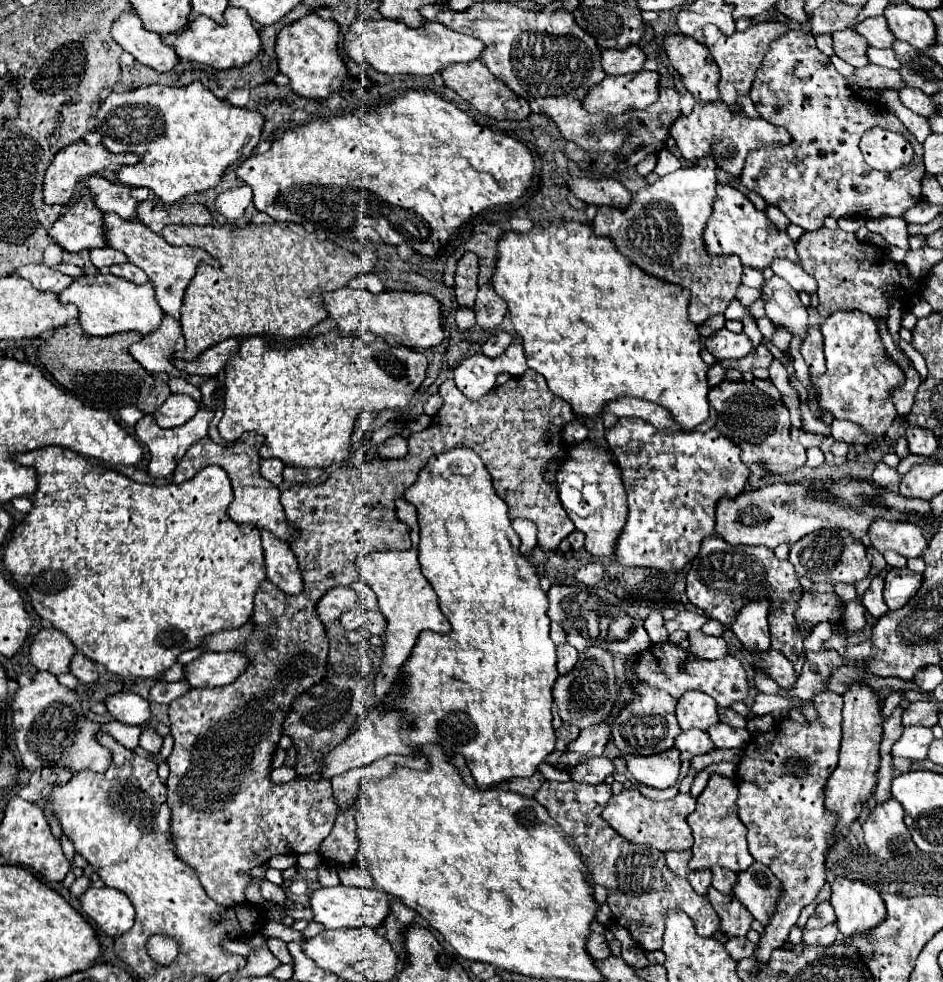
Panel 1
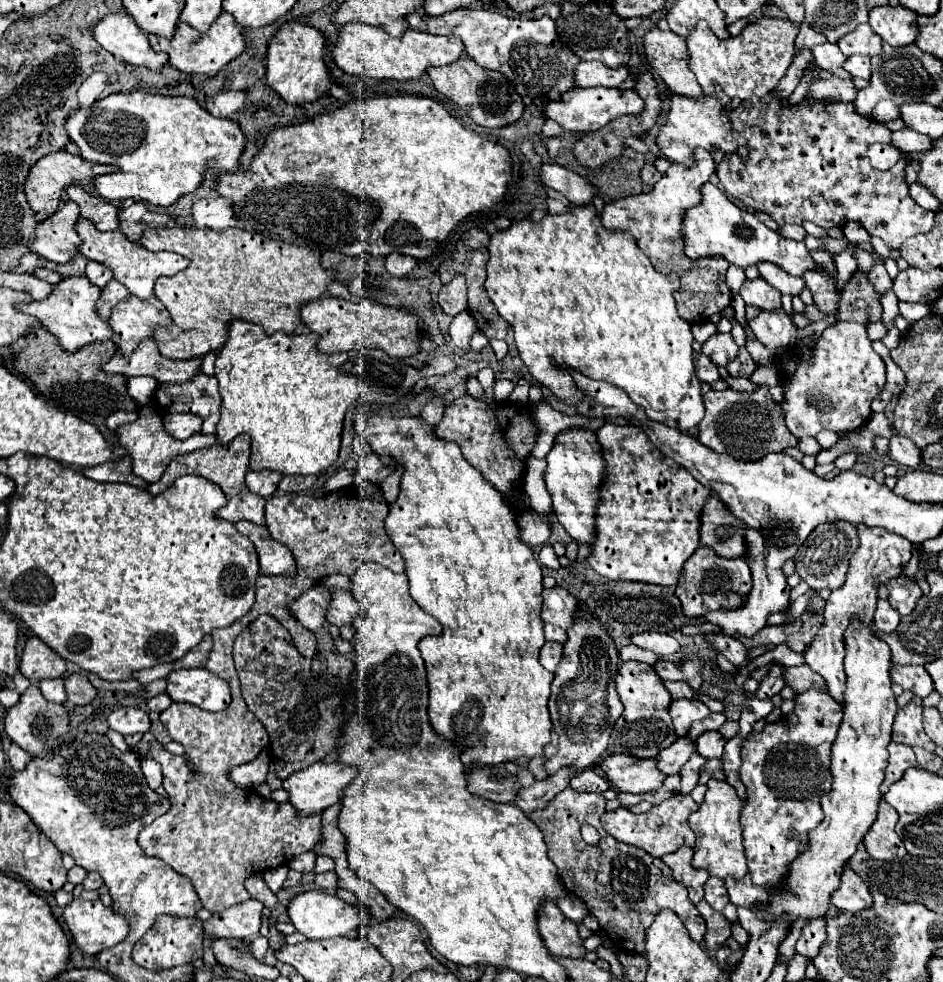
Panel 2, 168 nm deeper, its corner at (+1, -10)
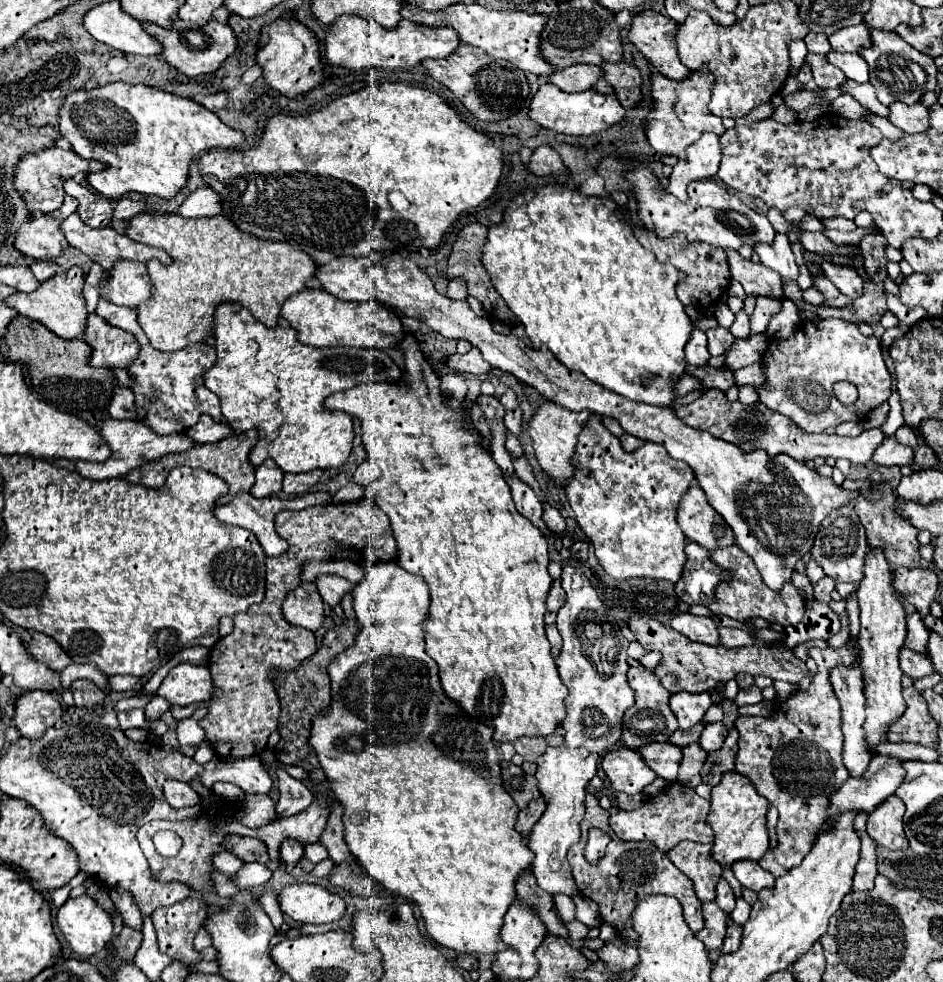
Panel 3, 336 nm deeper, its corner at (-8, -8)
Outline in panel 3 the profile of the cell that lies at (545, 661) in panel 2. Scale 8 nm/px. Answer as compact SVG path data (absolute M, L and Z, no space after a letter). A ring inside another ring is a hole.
M553 624L553 626L547 626L547 638L549 638L549 642L551 642L551 652L553 652L553 656L557 656L559 650L561 650L561 634L559 634L559 630L557 630L555 624Z

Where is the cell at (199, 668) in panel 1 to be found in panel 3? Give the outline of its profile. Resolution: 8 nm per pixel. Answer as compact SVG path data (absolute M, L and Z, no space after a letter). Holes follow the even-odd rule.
M179 664L169 670L167 678L157 690L157 696L165 698L171 706L189 706L193 702L211 700L211 692L213 682L209 668Z

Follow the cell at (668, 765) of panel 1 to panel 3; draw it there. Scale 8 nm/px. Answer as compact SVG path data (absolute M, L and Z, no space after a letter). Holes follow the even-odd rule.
M625 746L607 752L601 762L601 768L607 774L611 790L625 794L639 794L647 784L657 778L657 774L647 768L643 758Z

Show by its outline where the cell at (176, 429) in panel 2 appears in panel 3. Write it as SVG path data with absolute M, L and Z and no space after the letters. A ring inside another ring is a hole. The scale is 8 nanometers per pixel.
M201 416L199 422L187 430L187 436L193 442L201 442L201 444L217 442L221 438L227 438L229 434L233 434L229 424L227 422L215 422L211 416Z

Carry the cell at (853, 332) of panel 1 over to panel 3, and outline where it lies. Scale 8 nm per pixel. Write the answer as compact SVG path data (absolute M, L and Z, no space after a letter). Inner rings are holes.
M829 318L819 322L801 322L791 338L771 338L763 352L765 382L757 386L759 402L767 404L779 414L791 418L805 432L823 432L827 426L843 422L861 422L865 414L883 404L891 394L891 376L887 372L879 340L863 336L855 322ZM847 380L857 386L859 398L851 406L843 406L835 394L833 384Z

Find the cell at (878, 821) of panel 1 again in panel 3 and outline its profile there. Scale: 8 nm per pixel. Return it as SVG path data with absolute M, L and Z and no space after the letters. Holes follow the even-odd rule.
M899 796L883 800L867 820L867 834L887 850L907 850L909 842L903 834L905 802Z

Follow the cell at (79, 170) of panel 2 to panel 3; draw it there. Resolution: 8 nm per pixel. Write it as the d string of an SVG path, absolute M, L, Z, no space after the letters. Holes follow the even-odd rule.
M53 146L53 148L45 148L41 152L25 154L23 160L17 162L13 186L21 194L21 198L25 200L27 208L33 214L47 214L47 212L57 210L59 204L63 202L63 182L67 178L71 178L79 172L89 174L89 172L97 172L103 168L105 168L105 164L101 164L99 160L83 160L73 150L61 150L61 148Z

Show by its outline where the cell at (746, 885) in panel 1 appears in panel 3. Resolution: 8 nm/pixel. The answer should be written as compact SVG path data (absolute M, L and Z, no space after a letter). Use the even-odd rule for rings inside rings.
M741 860L741 862L733 864L733 874L741 882L741 886L751 888L755 892L775 884L773 874L763 872L763 868L757 862L753 862L753 860Z

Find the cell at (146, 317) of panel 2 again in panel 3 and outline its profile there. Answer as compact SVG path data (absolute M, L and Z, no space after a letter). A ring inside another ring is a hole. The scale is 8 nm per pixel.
M119 260L113 268L105 270L105 284L99 288L99 296L113 304L137 308L151 296L153 288L147 276L145 264L133 260Z

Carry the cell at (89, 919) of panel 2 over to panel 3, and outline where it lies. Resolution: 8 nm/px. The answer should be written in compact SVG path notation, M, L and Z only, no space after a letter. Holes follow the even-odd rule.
M87 894L69 898L57 910L57 926L79 956L101 952L113 938L113 924L109 914Z

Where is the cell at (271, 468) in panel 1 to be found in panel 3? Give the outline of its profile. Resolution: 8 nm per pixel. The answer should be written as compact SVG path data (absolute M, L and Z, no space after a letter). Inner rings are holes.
M265 460L261 466L255 468L255 484L251 488L251 494L255 498L277 494L281 490L281 482L283 482L283 470L273 460Z

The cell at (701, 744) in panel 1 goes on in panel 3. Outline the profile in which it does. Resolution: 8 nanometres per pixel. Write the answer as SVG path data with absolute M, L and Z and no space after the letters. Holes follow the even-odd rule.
M653 742L653 744L645 744L637 750L641 754L641 758L645 760L645 764L663 780L673 782L677 778L677 770L681 764L681 748L669 742Z

